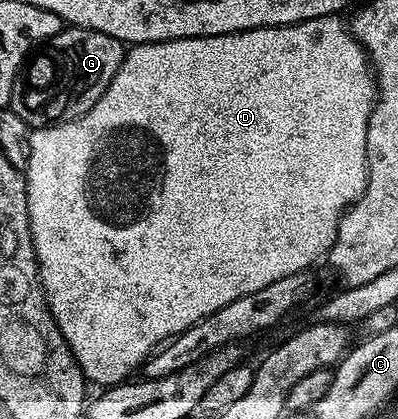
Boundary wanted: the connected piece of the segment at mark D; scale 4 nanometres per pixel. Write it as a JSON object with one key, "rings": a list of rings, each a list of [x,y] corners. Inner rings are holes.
{"rings":[[[340,16],[316,17],[300,21],[294,25],[272,25],[266,29],[240,29],[238,33],[224,33],[223,35],[211,35],[210,37],[184,37],[174,41],[156,41],[146,45],[132,46],[126,52],[123,63],[119,71],[115,71],[115,79],[103,91],[103,95],[82,115],[70,121],[60,120],[56,123],[42,124],[40,129],[30,132],[31,139],[31,159],[29,166],[23,171],[25,179],[25,190],[27,191],[27,211],[29,212],[29,230],[33,240],[33,250],[37,256],[37,271],[41,275],[41,289],[45,293],[45,302],[49,304],[49,310],[53,313],[55,323],[63,335],[63,339],[69,344],[70,351],[75,355],[82,373],[90,382],[93,381],[97,387],[112,387],[124,382],[130,376],[132,369],[140,370],[145,364],[145,358],[158,348],[162,343],[175,338],[191,328],[197,321],[203,320],[221,307],[226,307],[240,296],[249,295],[253,291],[262,290],[263,287],[270,286],[277,279],[283,279],[287,275],[304,273],[309,269],[308,265],[322,260],[317,254],[317,249],[322,249],[328,254],[329,248],[335,243],[337,238],[337,228],[341,222],[341,214],[337,205],[348,209],[353,202],[358,201],[361,193],[365,190],[365,180],[369,174],[365,169],[365,148],[367,147],[367,127],[371,119],[373,105],[377,101],[377,83],[373,76],[373,71],[369,63],[369,58],[365,55],[365,49],[353,38],[352,28],[348,24],[341,22]]]}

